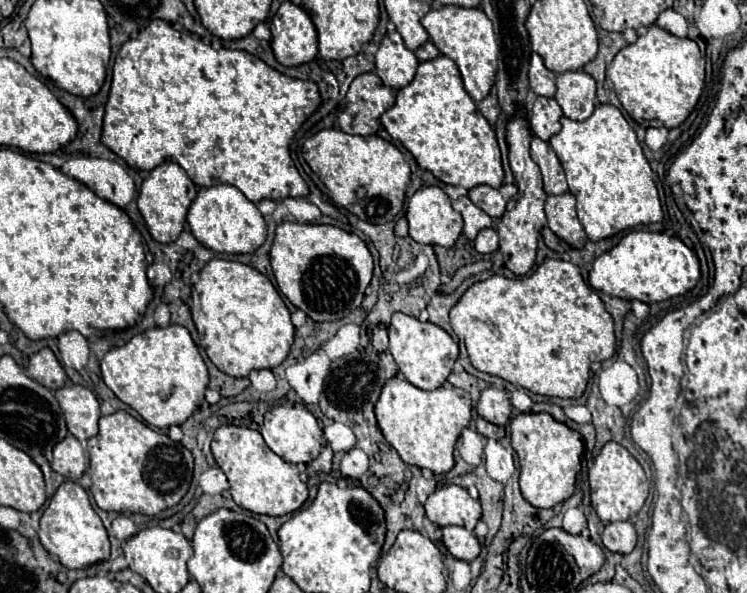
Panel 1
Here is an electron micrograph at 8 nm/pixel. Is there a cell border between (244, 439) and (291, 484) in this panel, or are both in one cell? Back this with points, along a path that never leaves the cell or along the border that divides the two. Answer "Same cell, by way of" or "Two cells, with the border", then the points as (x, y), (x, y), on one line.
Same cell, by way of (257, 455), (289, 486)

